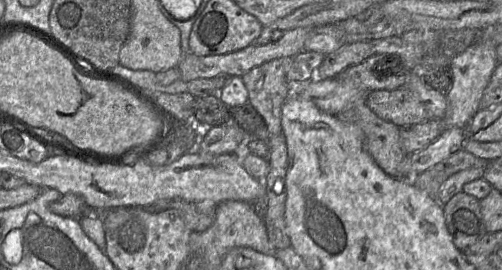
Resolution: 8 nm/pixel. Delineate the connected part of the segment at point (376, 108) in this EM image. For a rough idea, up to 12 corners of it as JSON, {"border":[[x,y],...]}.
{"border":[[406,88],[372,91],[365,101],[398,127],[429,120]]}

